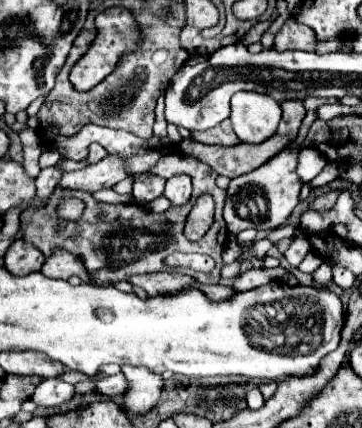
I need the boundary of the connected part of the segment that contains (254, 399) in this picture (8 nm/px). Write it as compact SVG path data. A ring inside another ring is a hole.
M252 387L252 389L248 389L248 393L246 393L246 401L248 401L248 407L250 407L250 409L260 409L262 403L264 403L264 397L262 397L262 393L260 393L258 387Z

